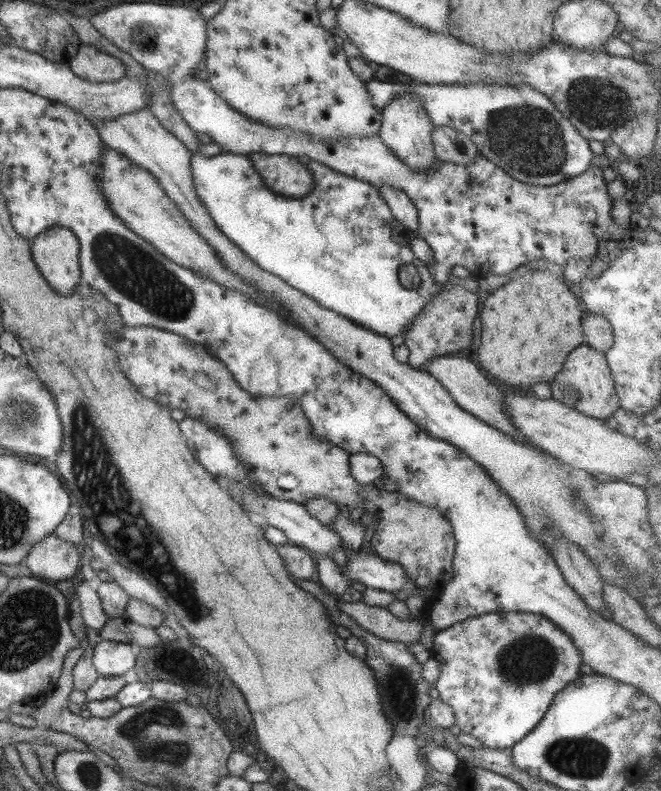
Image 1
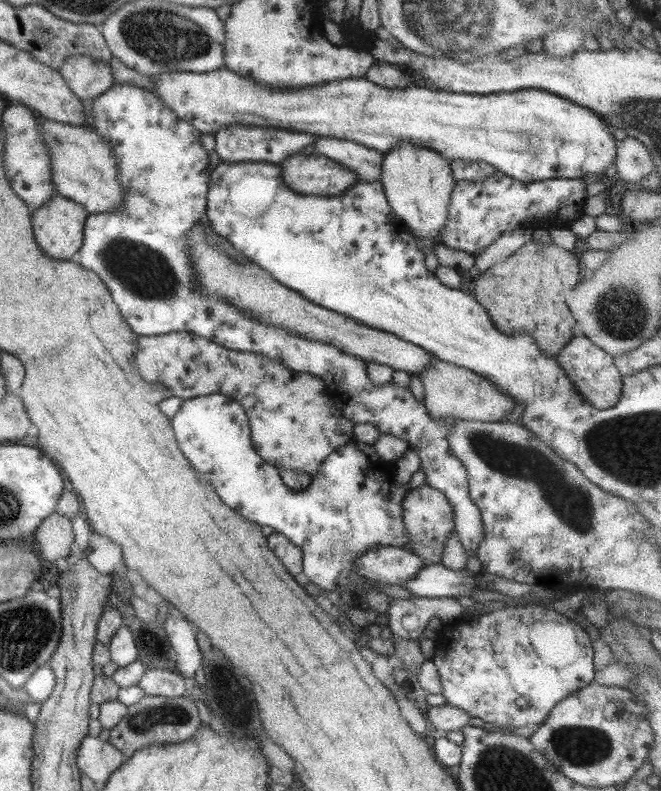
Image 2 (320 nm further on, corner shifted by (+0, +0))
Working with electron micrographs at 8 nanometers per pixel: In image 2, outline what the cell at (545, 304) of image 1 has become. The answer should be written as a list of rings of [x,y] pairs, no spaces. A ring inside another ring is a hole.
[[[525,242],[503,262],[495,262],[474,280],[471,296],[485,308],[490,321],[503,334],[529,334],[537,346],[553,357],[573,337],[573,316],[563,302],[563,294],[579,282],[579,266],[572,252],[554,244]]]

